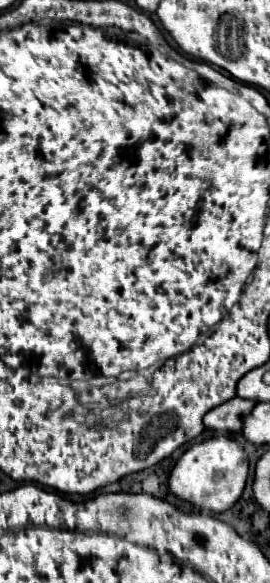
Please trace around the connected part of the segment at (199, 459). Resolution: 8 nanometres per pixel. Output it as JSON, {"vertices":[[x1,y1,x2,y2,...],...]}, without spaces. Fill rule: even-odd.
{"vertices":[[217,434,201,444,193,444,173,466,169,474,169,492,175,494,177,498,197,506,201,512,211,512,219,514,229,510,241,496,245,482,249,476,249,466,243,448,223,436]]}

